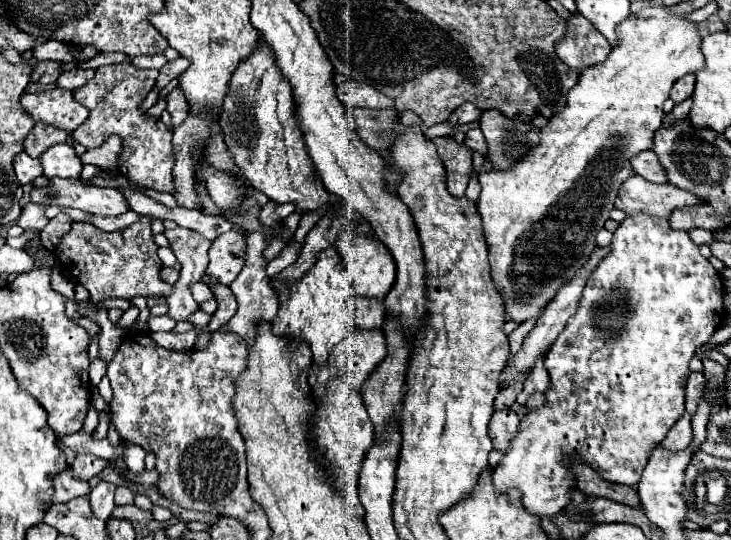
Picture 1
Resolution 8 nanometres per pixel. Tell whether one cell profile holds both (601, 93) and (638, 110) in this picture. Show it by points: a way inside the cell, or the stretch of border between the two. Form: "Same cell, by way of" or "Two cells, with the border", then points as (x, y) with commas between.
Same cell, by way of (631, 108)

